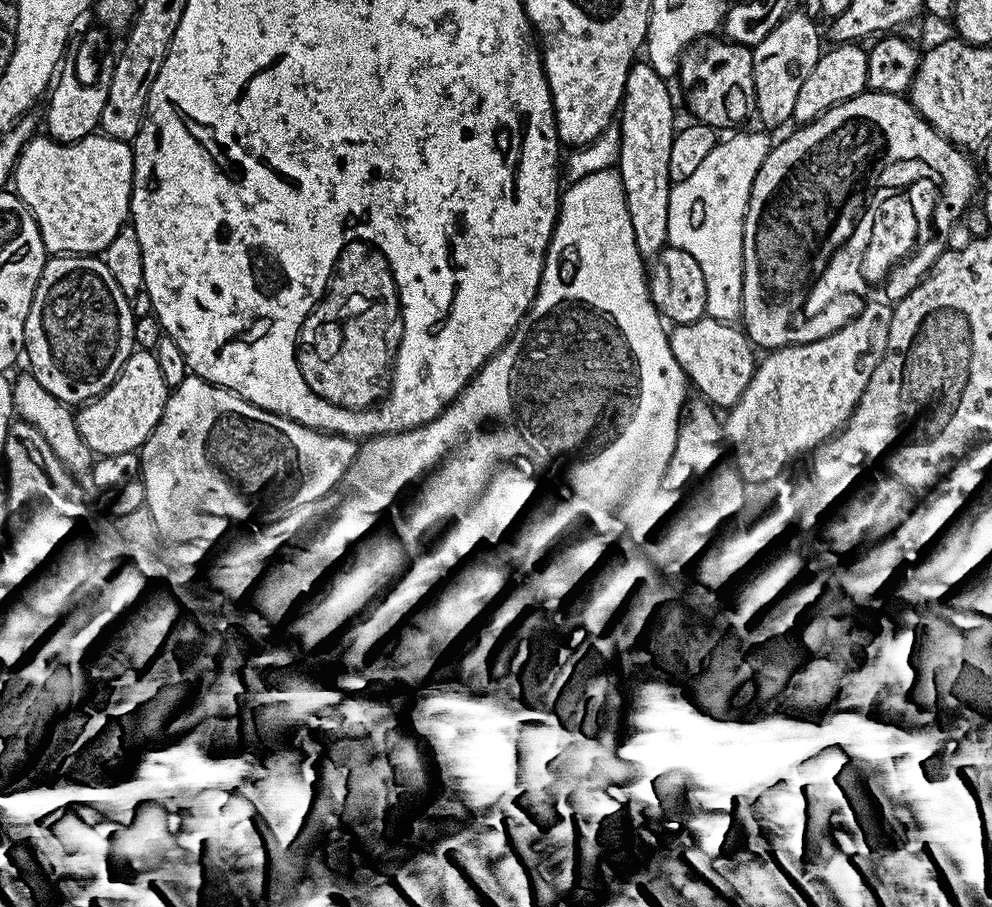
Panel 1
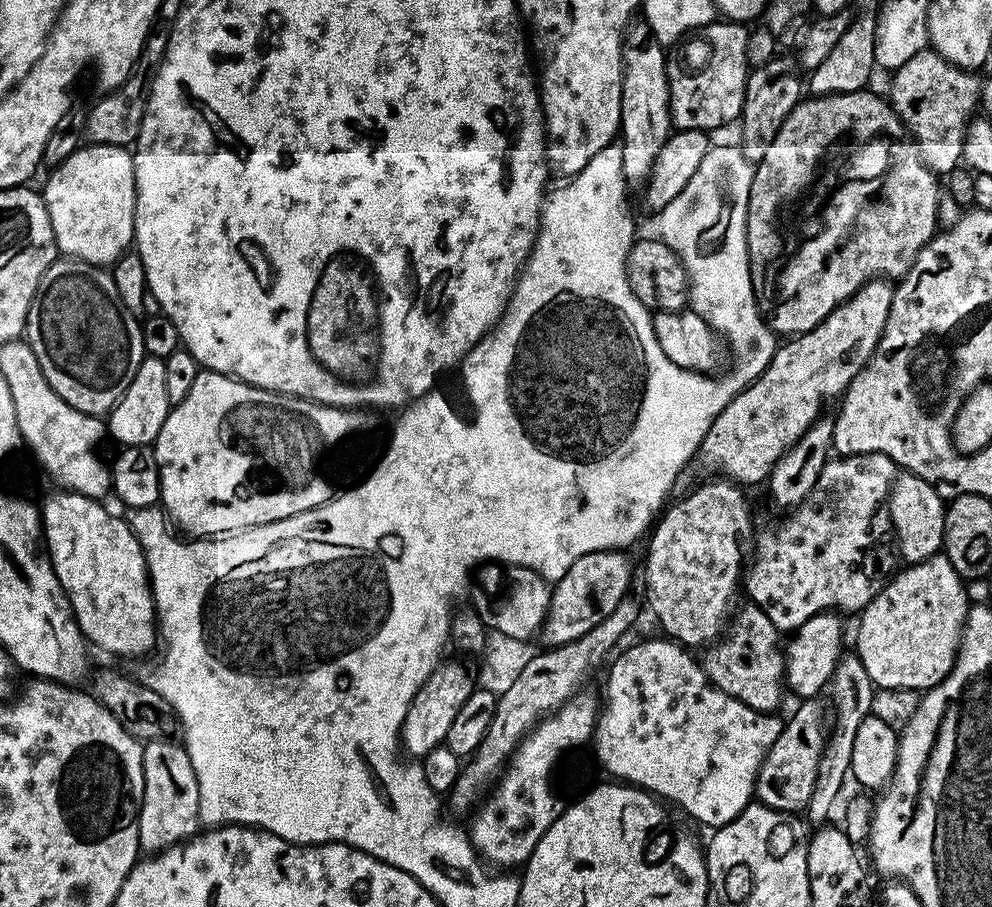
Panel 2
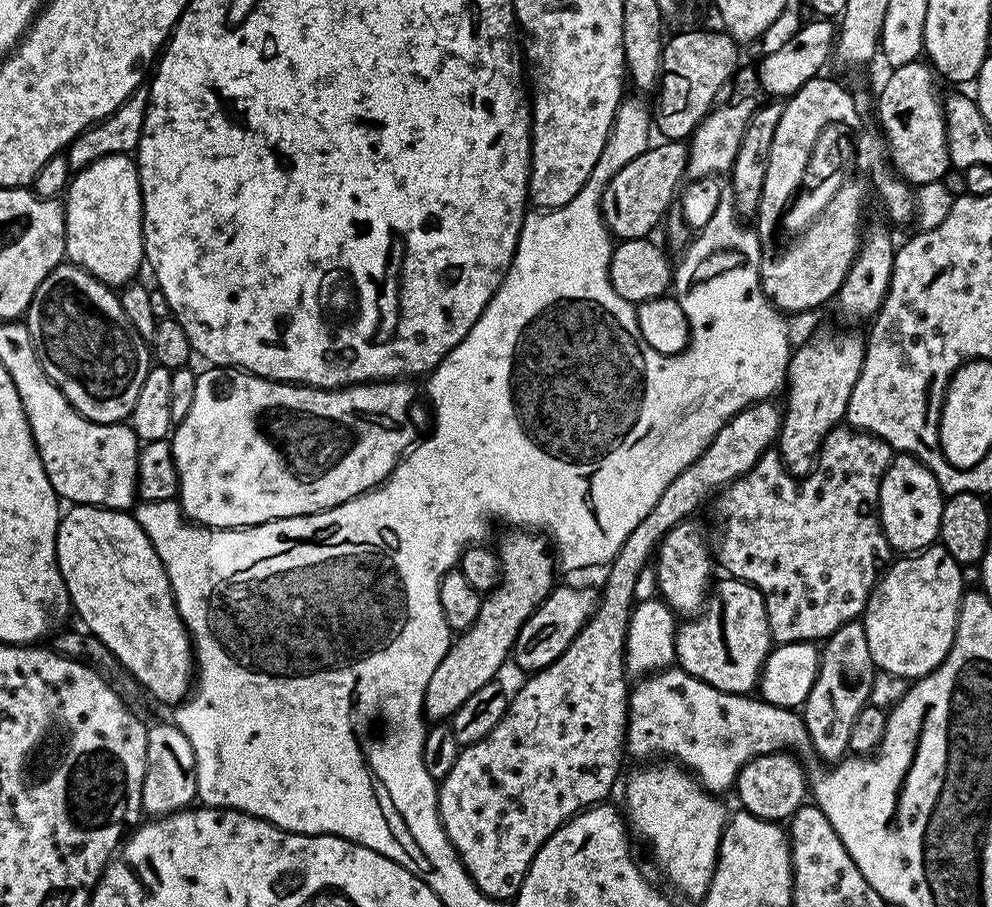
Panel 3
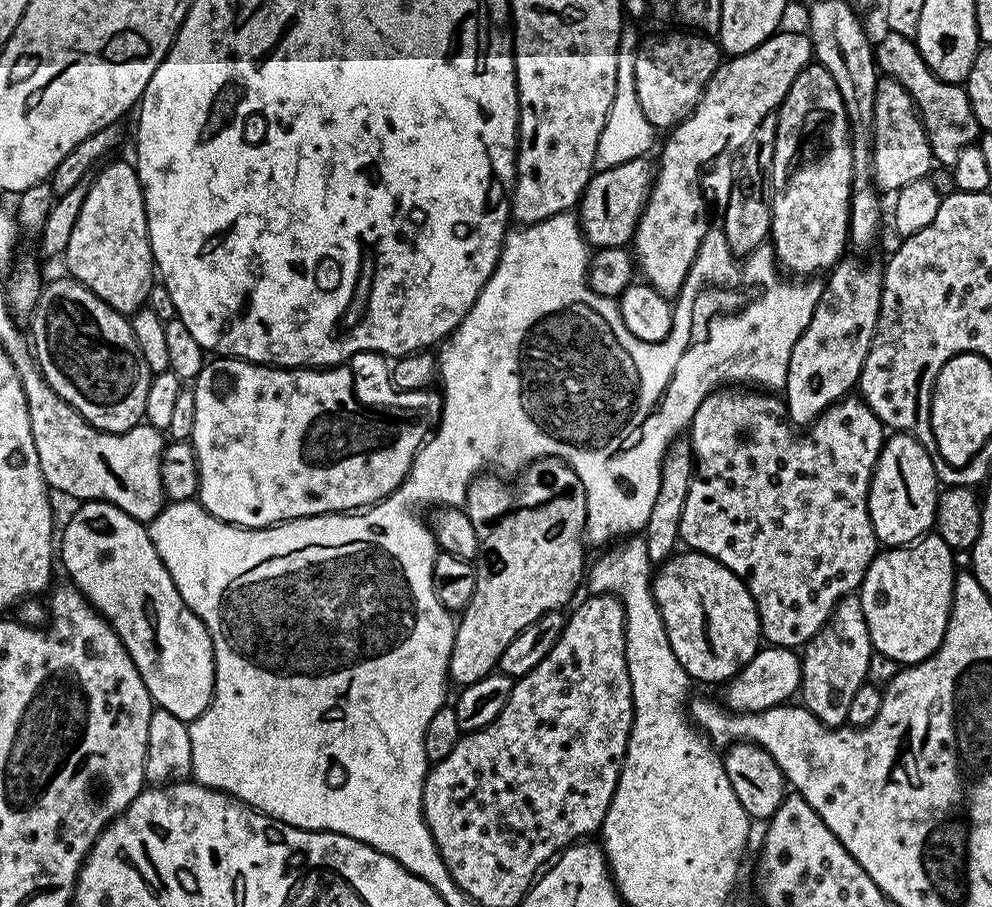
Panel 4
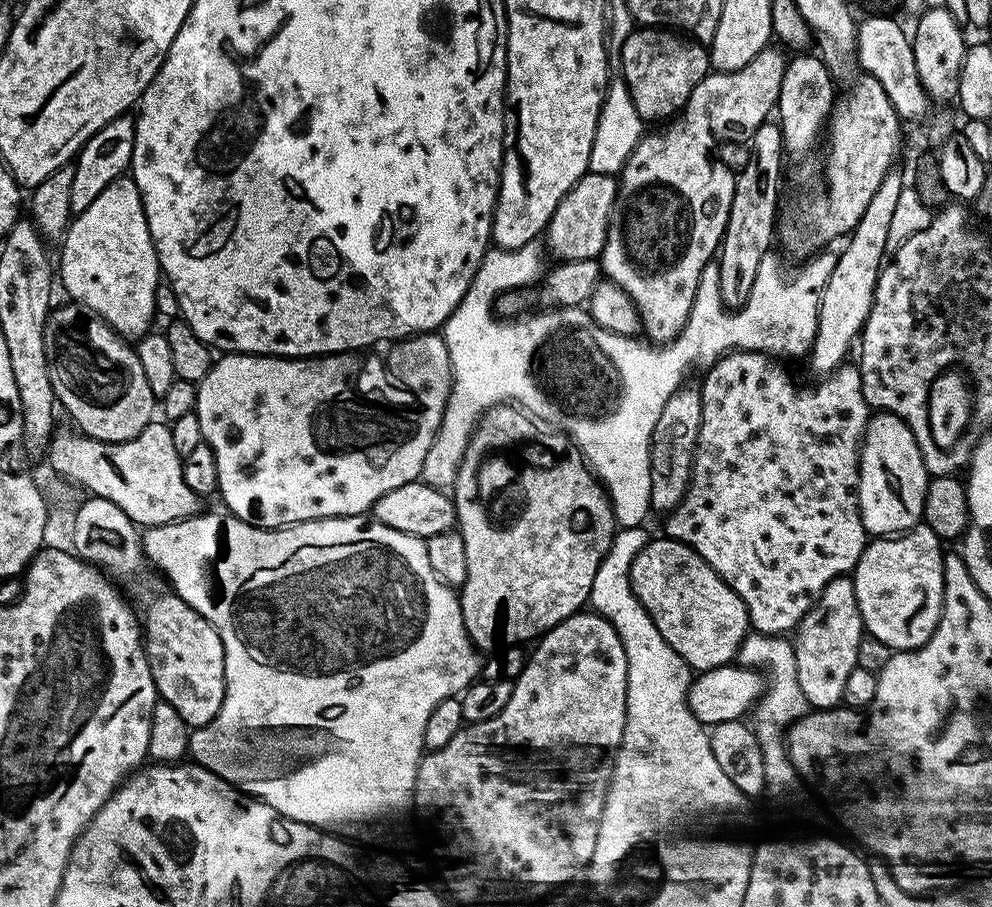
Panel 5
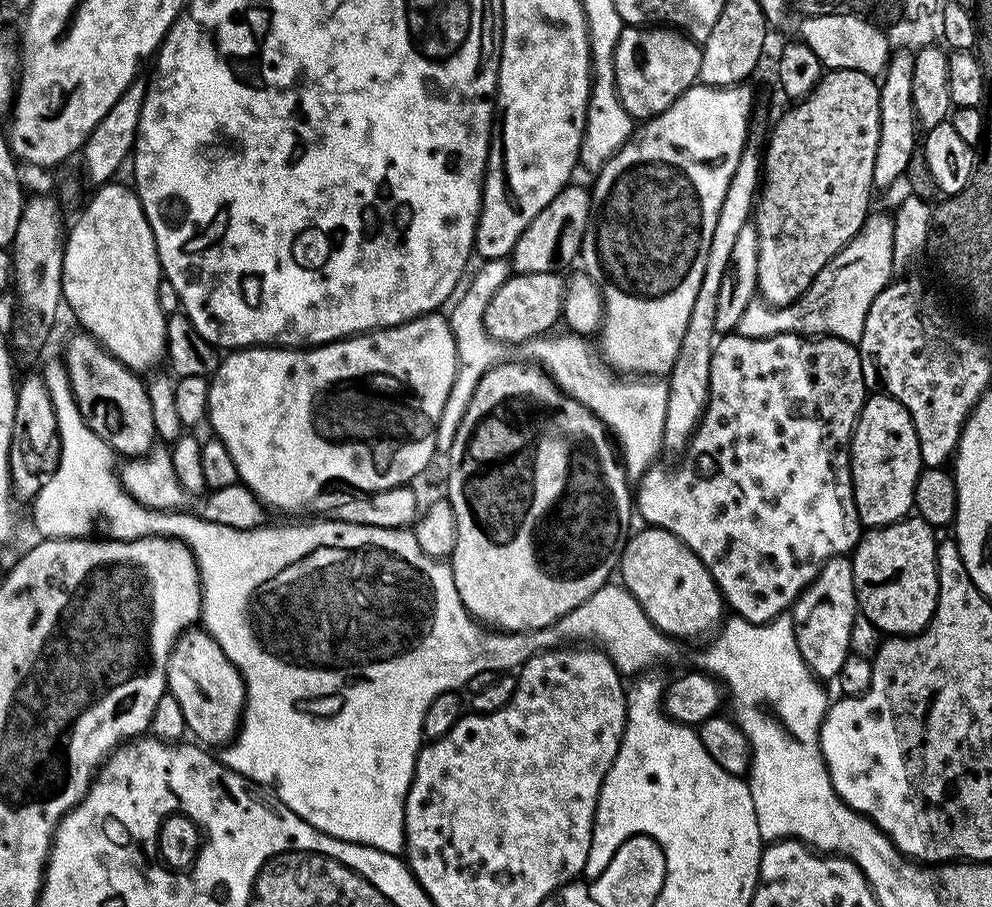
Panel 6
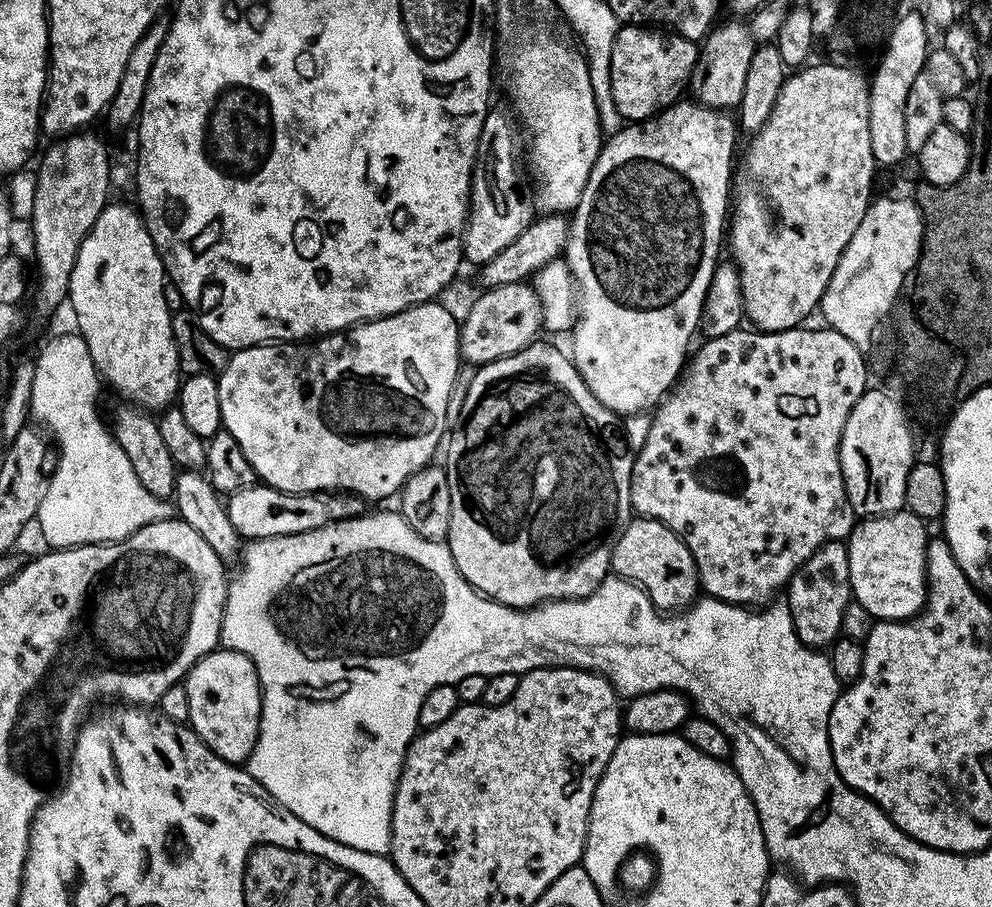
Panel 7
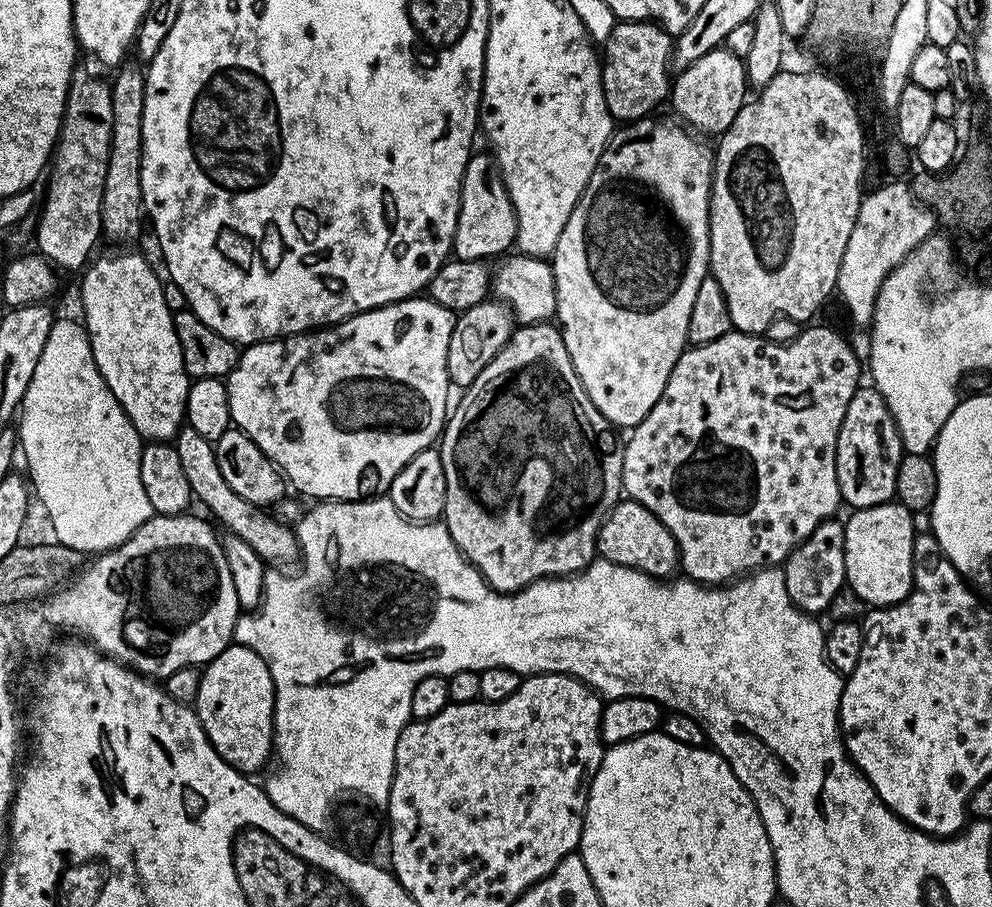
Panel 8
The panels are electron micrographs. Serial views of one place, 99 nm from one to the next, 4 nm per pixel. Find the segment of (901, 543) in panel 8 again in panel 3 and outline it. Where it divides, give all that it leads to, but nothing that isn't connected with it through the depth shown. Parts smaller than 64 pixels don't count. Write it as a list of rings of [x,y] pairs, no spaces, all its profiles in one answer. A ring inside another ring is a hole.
[[[939,542],[923,548],[921,552],[901,555],[899,559],[897,564],[889,563],[886,568],[888,573],[877,579],[862,613],[862,623],[866,630],[866,643],[870,646],[870,658],[877,669],[915,682],[921,676],[930,674],[946,658],[954,642],[960,597],[964,595],[966,585],[960,573],[963,572],[962,566]]]

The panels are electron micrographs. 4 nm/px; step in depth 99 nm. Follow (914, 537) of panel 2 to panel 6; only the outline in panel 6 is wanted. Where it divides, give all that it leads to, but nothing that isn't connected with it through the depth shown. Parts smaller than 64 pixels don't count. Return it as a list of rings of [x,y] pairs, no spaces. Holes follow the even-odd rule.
[[[872,394],[865,399],[852,430],[852,485],[860,523],[864,526],[892,524],[913,511],[914,486],[922,471],[920,443],[914,422],[894,398]]]

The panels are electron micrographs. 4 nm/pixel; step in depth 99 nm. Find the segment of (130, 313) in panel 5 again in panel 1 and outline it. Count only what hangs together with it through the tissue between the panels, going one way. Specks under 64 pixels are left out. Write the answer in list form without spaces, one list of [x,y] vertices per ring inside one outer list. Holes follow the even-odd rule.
[[[47,134],[33,135],[16,159],[14,191],[32,209],[42,234],[45,253],[91,256],[103,254],[106,246],[118,238],[118,230],[129,223],[132,207],[132,146],[127,140],[115,140],[103,134],[93,134],[73,144],[59,144]]]

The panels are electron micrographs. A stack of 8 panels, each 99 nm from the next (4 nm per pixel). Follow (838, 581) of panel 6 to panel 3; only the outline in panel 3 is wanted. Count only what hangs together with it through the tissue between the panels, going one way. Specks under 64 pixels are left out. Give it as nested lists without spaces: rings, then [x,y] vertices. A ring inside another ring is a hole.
[[[859,619],[843,624],[834,634],[823,641],[820,669],[814,686],[802,705],[804,725],[812,742],[811,749],[824,762],[839,762],[849,751],[850,730],[854,718],[868,704],[870,686],[874,682],[877,667],[870,658],[870,646],[866,643],[866,630]]]

